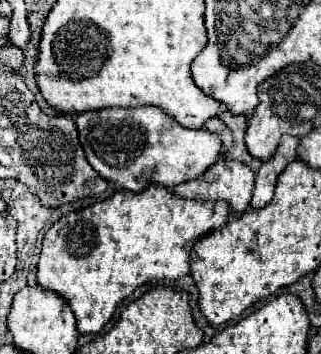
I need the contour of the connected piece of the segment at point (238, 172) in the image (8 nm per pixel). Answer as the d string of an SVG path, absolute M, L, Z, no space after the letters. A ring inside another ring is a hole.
M217 160L199 178L187 180L173 188L179 198L223 200L233 210L245 212L253 194L255 174L237 160Z

